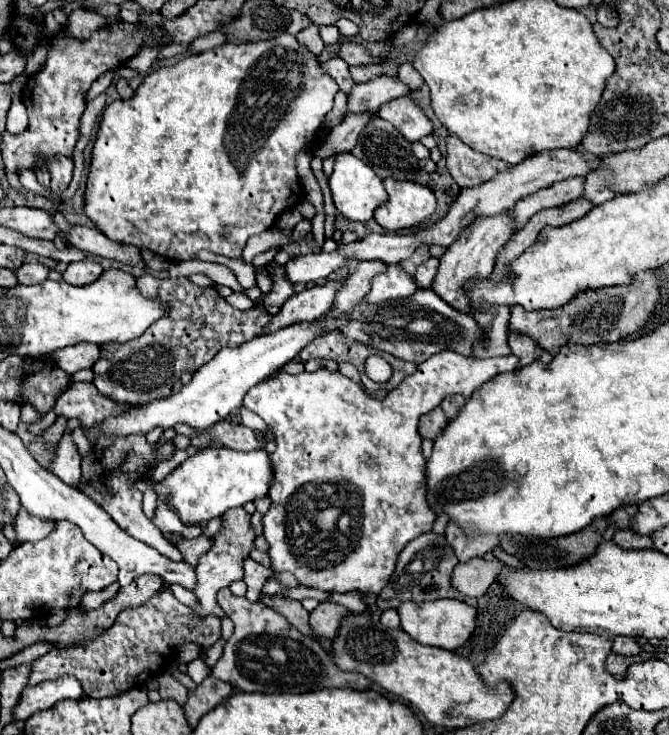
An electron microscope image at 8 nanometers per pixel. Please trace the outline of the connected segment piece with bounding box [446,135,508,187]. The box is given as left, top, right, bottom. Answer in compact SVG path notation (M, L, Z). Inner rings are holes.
M448 135L446 143L448 143L446 167L452 175L452 179L460 187L480 185L480 183L492 179L496 173L508 169L508 163L502 163L502 161L492 159L482 153L474 153L474 149L466 147L454 135Z

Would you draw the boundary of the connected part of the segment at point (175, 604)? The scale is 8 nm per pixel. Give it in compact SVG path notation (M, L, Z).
M162 587L150 601L146 601L144 605L130 609L130 611L122 611L116 619L116 623L106 629L104 633L100 633L96 639L84 641L82 645L72 645L66 649L52 649L50 653L46 653L44 657L36 659L32 665L32 673L30 673L30 685L42 683L42 681L54 681L60 675L74 675L84 693L88 697L116 697L120 693L126 693L132 687L142 687L146 685L146 681L158 677L162 671L166 671L172 661L176 659L176 651L186 645L186 643L194 643L200 649L208 649L212 647L216 641L220 639L220 619L216 615L204 615L198 617L190 607L182 605L170 591L170 587Z

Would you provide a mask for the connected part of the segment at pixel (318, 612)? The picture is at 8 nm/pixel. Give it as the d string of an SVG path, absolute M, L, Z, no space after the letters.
M332 601L328 603L320 603L312 613L310 613L310 629L314 633L314 637L320 637L320 639L334 639L336 631L338 631L338 623L340 623L340 615L346 615L350 613L346 607L342 605L336 605Z

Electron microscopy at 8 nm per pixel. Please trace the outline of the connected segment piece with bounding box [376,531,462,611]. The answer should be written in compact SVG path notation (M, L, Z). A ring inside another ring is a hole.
M428 531L428 533L412 539L404 547L404 551L398 559L396 571L390 577L388 585L382 589L382 595L378 595L378 599L376 599L378 609L380 611L396 609L404 601L434 601L434 599L442 599L442 597L462 599L462 593L450 585L450 577L452 577L456 563L458 563L458 559L454 555L454 549L448 545L444 535L436 535L436 533Z

